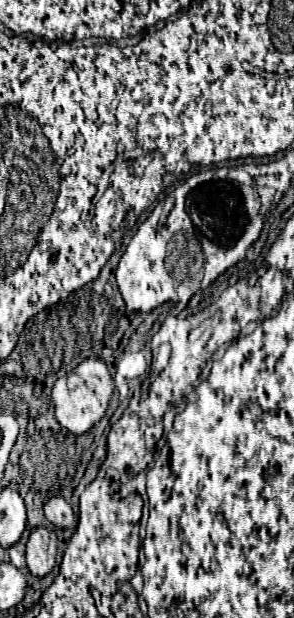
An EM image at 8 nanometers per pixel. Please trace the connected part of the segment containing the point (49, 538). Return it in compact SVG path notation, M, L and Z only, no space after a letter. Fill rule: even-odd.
M45 526L35 528L29 534L27 548L25 548L27 568L31 570L31 574L39 576L39 578L49 574L55 566L55 556L57 556L57 536L55 536L55 532L49 532Z

